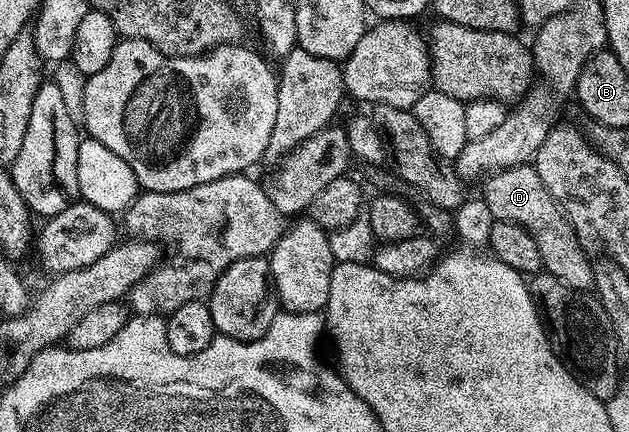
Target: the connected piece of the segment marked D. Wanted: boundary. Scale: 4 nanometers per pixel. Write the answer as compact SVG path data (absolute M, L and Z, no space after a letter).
M525 164L498 170L489 173L483 182L482 205L490 208L495 221L513 222L534 236L538 252L542 252L542 267L547 273L558 276L558 280L570 284L570 288L593 289L594 262L588 259L589 251L580 243L570 220L564 215L564 209L557 204L554 196L550 196L546 184L542 184L542 176L538 176L535 165Z

